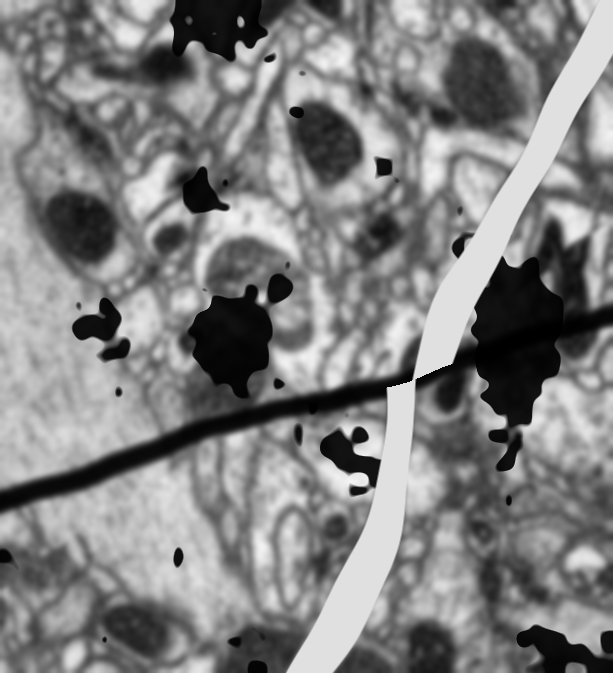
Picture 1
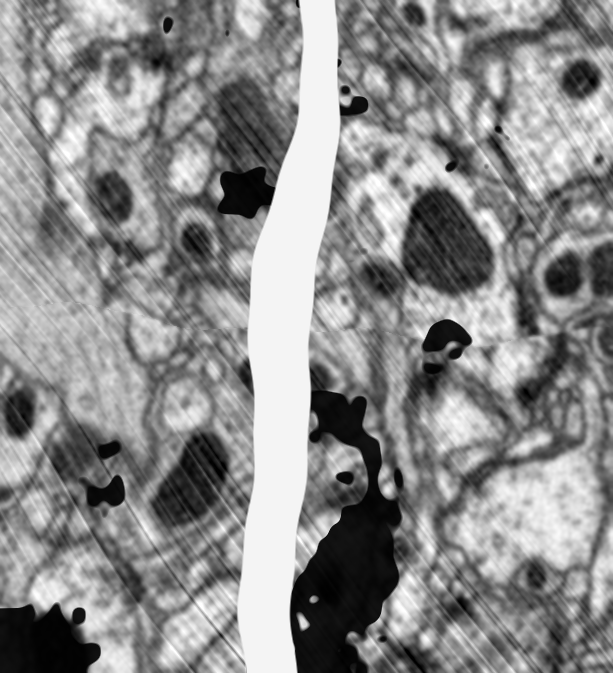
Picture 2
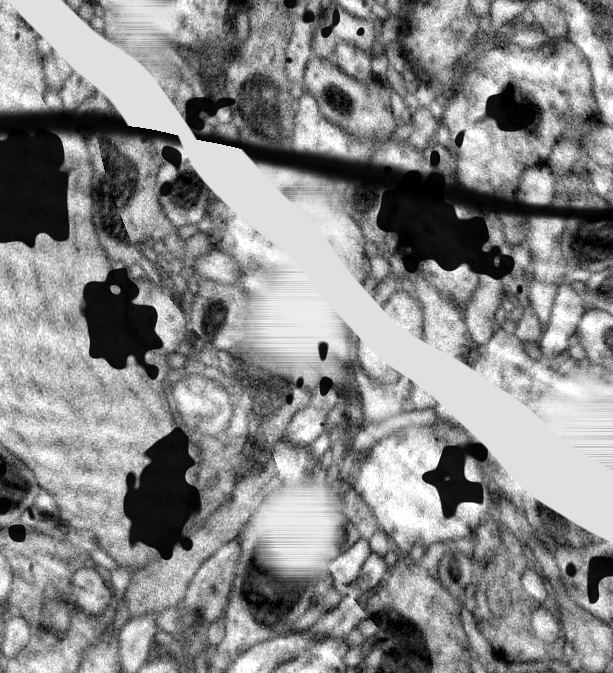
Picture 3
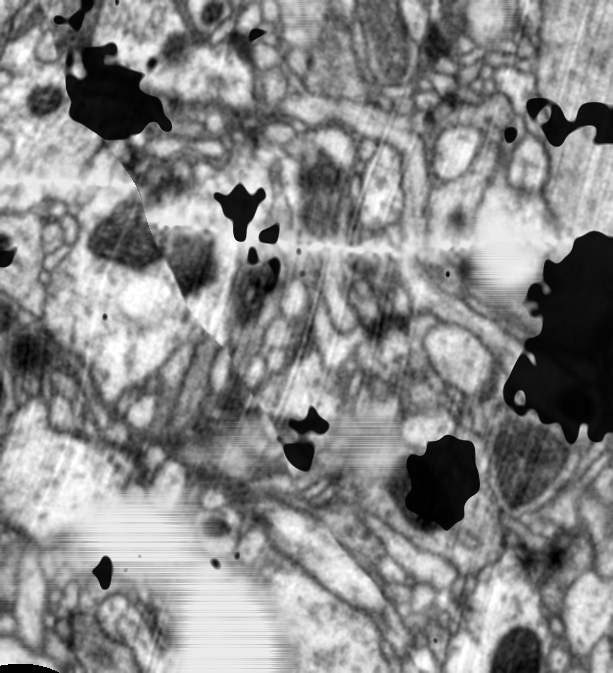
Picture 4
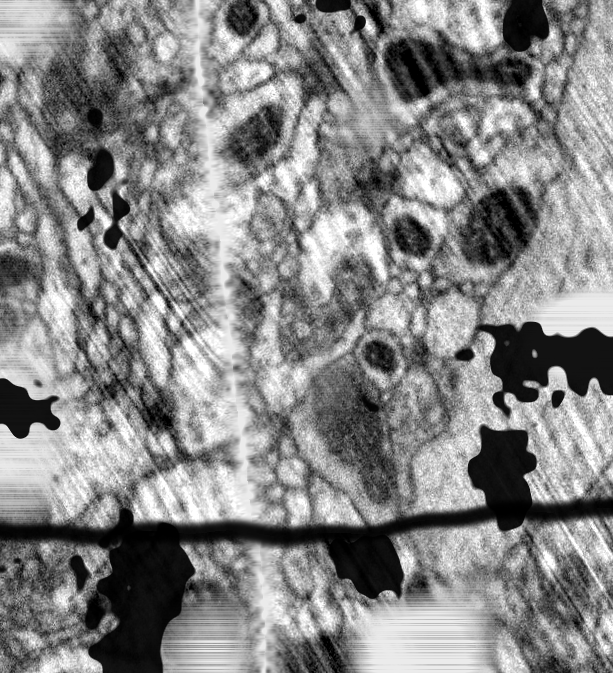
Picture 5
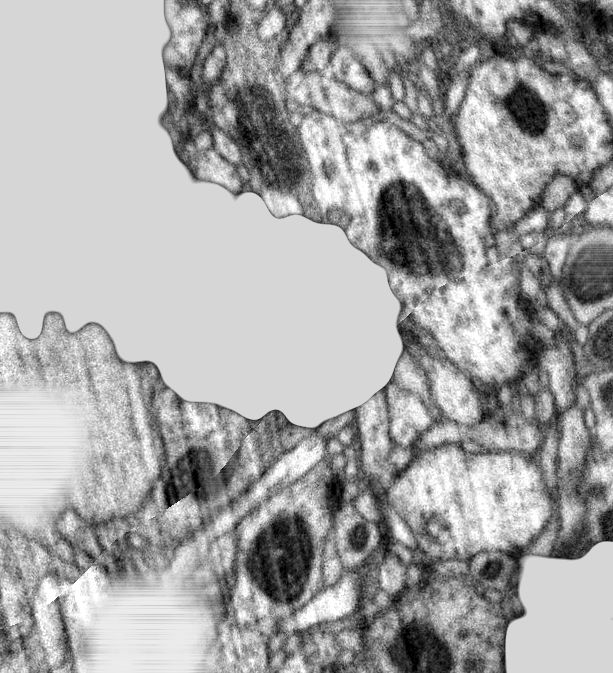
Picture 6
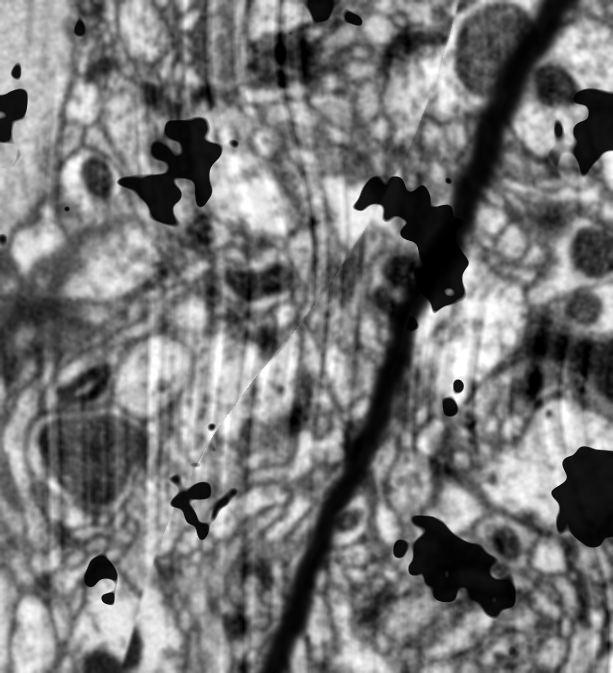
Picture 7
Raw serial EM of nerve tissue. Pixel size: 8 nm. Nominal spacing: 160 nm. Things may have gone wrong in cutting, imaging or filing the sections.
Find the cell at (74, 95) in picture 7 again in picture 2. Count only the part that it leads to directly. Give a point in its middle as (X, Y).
(113, 0)

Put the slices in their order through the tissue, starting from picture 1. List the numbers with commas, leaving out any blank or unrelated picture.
1, 5, 3, 6, 2, 4, 7

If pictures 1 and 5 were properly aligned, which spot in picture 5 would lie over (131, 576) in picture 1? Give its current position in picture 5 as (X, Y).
(475, 591)

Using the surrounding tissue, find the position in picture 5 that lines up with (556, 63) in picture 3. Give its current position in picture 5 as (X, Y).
(34, 59)

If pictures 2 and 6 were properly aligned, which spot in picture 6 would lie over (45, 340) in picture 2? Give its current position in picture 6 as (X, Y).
(29, 344)

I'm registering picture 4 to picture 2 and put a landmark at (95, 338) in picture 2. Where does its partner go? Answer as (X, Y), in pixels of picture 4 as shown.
(514, 352)

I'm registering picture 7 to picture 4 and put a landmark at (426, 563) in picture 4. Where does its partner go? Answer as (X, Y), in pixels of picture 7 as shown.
(215, 541)

